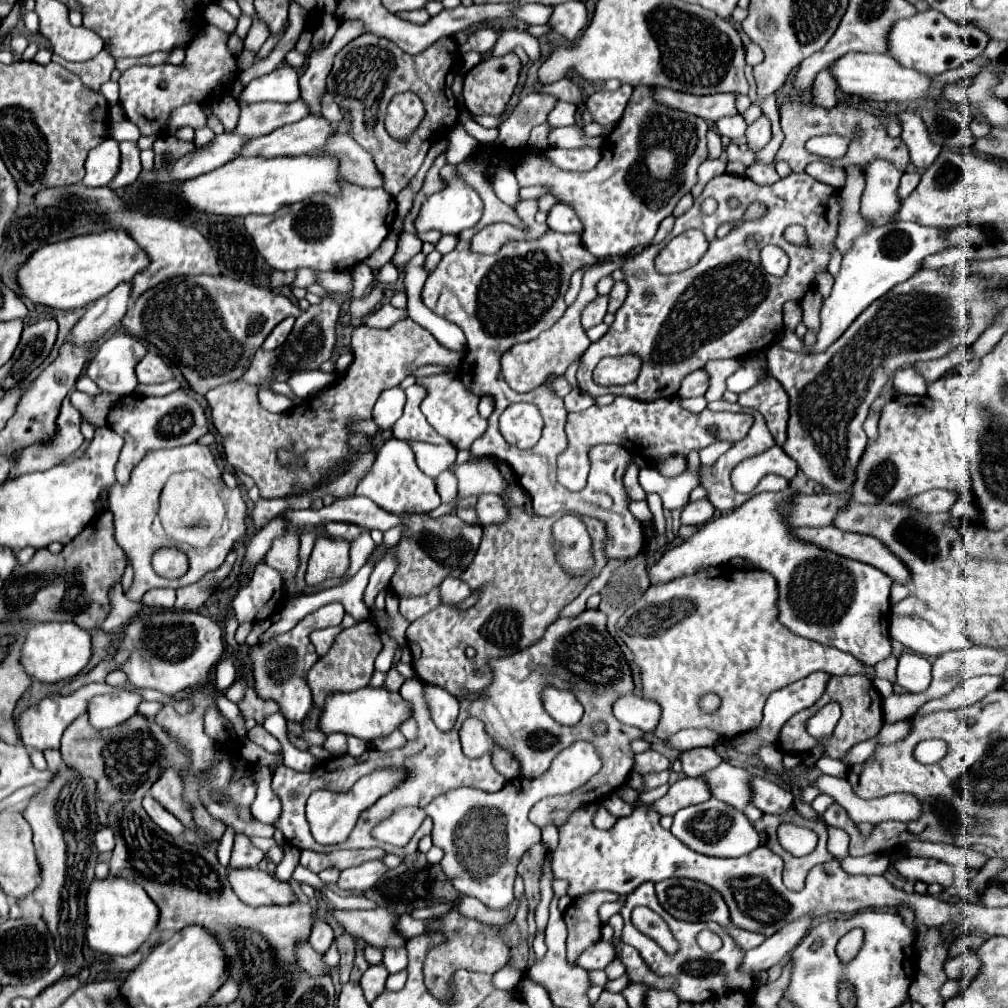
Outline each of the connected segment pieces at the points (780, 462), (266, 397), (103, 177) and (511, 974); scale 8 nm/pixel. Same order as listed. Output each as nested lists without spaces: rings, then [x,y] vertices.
[[[770,447],[764,453],[744,459],[740,465],[736,465],[734,485],[736,485],[736,491],[750,493],[764,475],[774,473],[790,481],[796,475],[796,469],[798,469],[796,461],[790,459],[780,447]]]
[[[260,387],[258,399],[260,399],[260,405],[270,413],[284,413],[294,405],[294,401],[288,395],[278,395],[268,387]]]
[[[106,139],[98,147],[94,147],[88,153],[86,159],[86,177],[84,185],[86,187],[102,187],[112,183],[120,169],[120,151],[118,151],[118,141]]]
[[[505,966],[494,974],[493,984],[502,990],[511,990],[517,987],[522,975],[512,966]]]

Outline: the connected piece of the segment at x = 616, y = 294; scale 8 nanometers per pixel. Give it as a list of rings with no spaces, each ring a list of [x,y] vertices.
[[[622,281],[614,283],[614,287],[612,287],[610,295],[608,295],[608,299],[610,299],[610,303],[608,303],[608,313],[616,313],[616,311],[618,311],[618,307],[620,307],[620,305],[624,303],[624,299],[626,299],[626,291],[628,291],[628,287],[626,287]]]

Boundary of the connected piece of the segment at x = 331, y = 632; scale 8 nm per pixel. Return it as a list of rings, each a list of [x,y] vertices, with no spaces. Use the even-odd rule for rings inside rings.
[[[338,625],[338,627],[328,627],[328,629],[316,629],[316,631],[310,633],[310,641],[312,641],[312,645],[316,647],[318,657],[322,657],[322,655],[330,649],[330,645],[332,645],[334,637],[340,633],[340,629],[342,629],[342,627]]]

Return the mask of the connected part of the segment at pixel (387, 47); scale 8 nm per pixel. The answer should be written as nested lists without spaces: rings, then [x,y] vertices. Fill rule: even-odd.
[[[360,35],[336,53],[326,89],[334,97],[338,107],[350,115],[352,137],[374,157],[380,175],[384,175],[384,189],[390,195],[396,197],[410,183],[410,179],[418,173],[432,143],[446,137],[456,125],[458,107],[450,87],[458,69],[460,51],[456,39],[450,37],[438,39],[418,55],[408,55],[388,39],[376,35]],[[404,91],[412,91],[422,99],[426,115],[408,141],[398,141],[386,131],[384,119],[386,107],[392,97]]]

